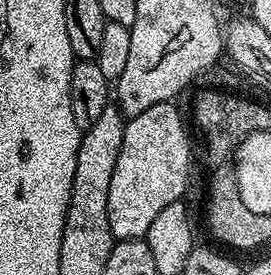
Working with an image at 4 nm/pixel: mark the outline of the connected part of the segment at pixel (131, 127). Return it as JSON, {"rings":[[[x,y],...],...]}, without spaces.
{"rings":[[[174,101],[153,104],[141,116],[127,118],[125,136],[121,140],[121,156],[113,168],[113,181],[109,184],[109,228],[112,239],[124,242],[130,238],[146,239],[149,224],[167,205],[180,201],[187,190],[187,177],[191,174],[191,142],[187,139],[187,126],[179,115]]]}

